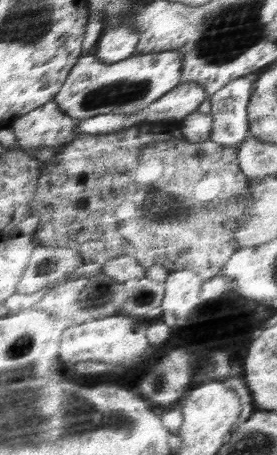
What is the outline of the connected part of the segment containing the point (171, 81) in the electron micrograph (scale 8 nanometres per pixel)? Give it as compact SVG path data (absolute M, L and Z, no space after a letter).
M95 44L87 53L81 55L69 80L56 97L61 109L71 117L82 121L106 114L137 114L149 108L155 100L165 96L179 84L183 52L167 50L165 52L133 55L125 60L108 63L96 57L99 45Z

